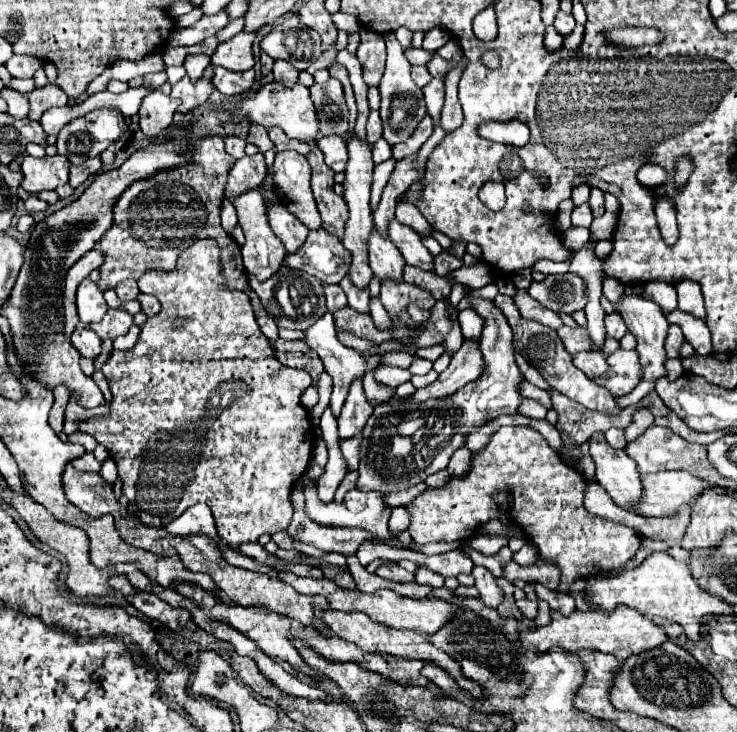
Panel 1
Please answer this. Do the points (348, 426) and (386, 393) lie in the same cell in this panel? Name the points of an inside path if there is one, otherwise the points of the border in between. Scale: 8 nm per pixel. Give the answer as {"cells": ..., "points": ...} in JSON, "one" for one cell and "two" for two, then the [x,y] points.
{"cells":"two","points":[[362,377],[366,399],[368,399],[369,403],[372,403],[374,406]]}

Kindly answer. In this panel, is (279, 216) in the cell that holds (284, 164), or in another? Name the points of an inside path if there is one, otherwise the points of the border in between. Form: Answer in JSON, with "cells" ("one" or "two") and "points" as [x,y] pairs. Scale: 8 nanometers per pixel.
{"cells":"two","points":[[279,201],[283,203],[283,205],[287,207],[287,209],[293,215],[295,215],[295,217],[299,219],[301,223],[304,223],[310,230]]}

